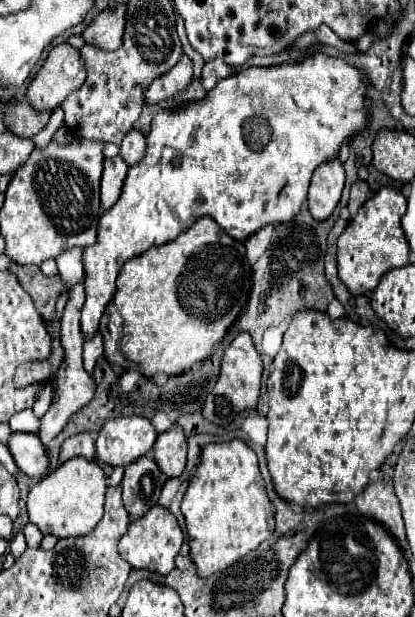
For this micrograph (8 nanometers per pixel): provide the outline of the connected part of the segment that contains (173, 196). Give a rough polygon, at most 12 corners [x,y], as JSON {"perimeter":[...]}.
{"perimeter":[[317,51],[163,109],[83,253],[83,337],[199,217],[291,221],[367,123]]}

